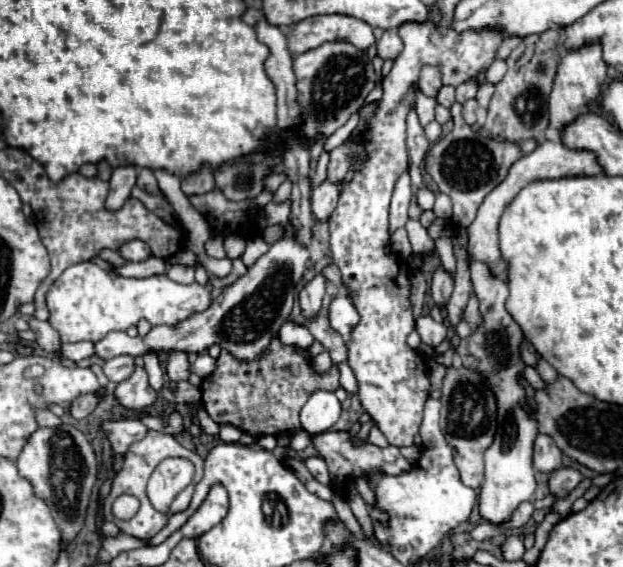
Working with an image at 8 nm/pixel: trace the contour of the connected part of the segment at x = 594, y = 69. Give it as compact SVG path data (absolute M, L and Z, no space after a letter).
M598 43L586 45L576 51L568 51L558 67L554 89L550 93L550 127L556 131L562 131L562 127L574 123L578 115L584 113L584 107L592 103L606 81L606 63L602 61L602 47Z

